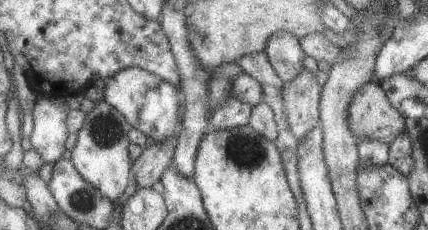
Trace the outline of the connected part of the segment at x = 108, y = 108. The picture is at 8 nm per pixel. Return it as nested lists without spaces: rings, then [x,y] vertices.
[[[105,99],[97,102],[86,118],[83,128],[78,132],[75,146],[71,149],[71,160],[83,178],[91,181],[105,196],[118,204],[133,178],[134,160],[129,154],[132,126],[127,117]]]

